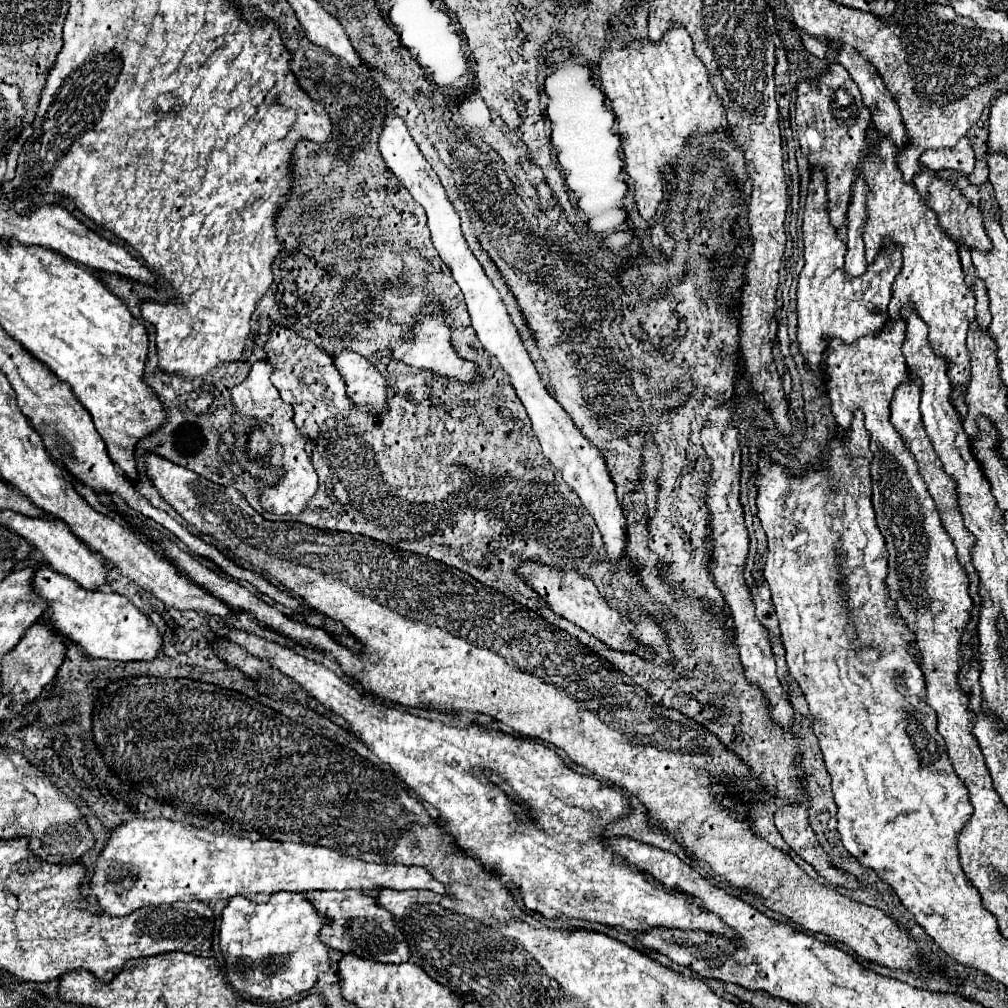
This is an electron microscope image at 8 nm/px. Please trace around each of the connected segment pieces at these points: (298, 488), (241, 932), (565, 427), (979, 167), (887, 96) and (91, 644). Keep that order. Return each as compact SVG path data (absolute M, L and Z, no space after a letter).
M256 362L252 366L248 378L232 390L232 402L234 402L234 410L236 410L234 416L240 420L268 422L274 428L274 436L284 446L284 470L286 470L286 474L274 488L264 488L262 506L274 514L300 514L304 510L304 506L308 504L308 500L312 498L314 490L318 488L318 478L316 478L312 462L304 450L306 438L300 434L300 430L296 428L296 424L292 420L294 410L288 402L284 402L280 398L278 390L270 382L270 374L272 374L270 362Z
M278 892L264 904L234 896L222 912L220 926L220 948L226 958L224 972L232 988L246 998L268 1002L282 1002L310 990L318 974L328 972L332 966L328 946L320 940L324 924L328 924L328 918L318 914L306 894L300 892Z
M388 108L388 116L386 116L384 130L380 134L378 144L380 144L380 154L382 154L384 162L388 164L388 168L396 174L396 178L404 184L404 188L414 196L414 200L424 206L426 216L428 216L428 228L432 234L432 244L438 250L444 264L450 268L456 284L462 288L462 294L466 298L468 312L472 318L472 326L474 326L482 346L498 358L498 362L502 364L502 368L510 376L512 386L514 386L518 398L522 400L522 404L532 420L532 428L540 440L544 456L554 464L554 468L558 468L562 472L566 484L570 484L570 488L576 490L584 508L594 516L594 520L602 532L610 562L614 564L614 568L620 566L620 558L622 558L624 548L626 548L626 532L622 528L624 514L622 514L622 508L618 504L618 498L614 492L614 482L610 480L610 474L608 474L608 468L606 468L606 462L604 462L600 450L596 446L592 446L582 436L582 432L574 426L574 422L566 414L566 410L550 396L550 392L542 384L540 374L538 374L536 366L532 364L532 360L522 344L522 338L520 338L516 326L512 324L512 318L510 318L510 314L500 298L500 292L492 286L492 282L484 274L484 268L480 266L480 262L476 260L476 256L472 254L472 250L468 248L468 244L462 236L460 216L454 212L438 176L430 168L430 164L424 160L424 156L418 150L412 136L408 134L404 120L398 118L392 108Z
M976 160L976 168L974 168L974 172L968 176L968 180L970 180L972 184L976 184L976 186L980 186L980 184L984 184L984 182L988 180L988 166L986 166L984 160Z
M842 46L842 48L838 50L834 62L842 64L842 66L850 72L852 80L858 84L858 88L860 88L860 92L862 92L862 100L864 100L866 108L870 110L870 114L872 114L872 124L874 124L874 128L880 130L882 134L890 134L890 138L894 138L894 144L896 144L898 148L906 146L908 136L906 136L906 126L904 126L904 122L902 122L902 114L900 114L900 110L898 110L896 100L894 100L892 94L888 92L888 88L886 88L882 76L878 74L878 70L876 70L862 54L858 54L858 50L854 50L854 48L850 48L850 46Z
M40 564L36 570L34 586L36 594L50 602L48 622L56 630L64 632L64 636L70 636L70 640L78 644L88 656L122 662L150 662L162 652L162 632L126 596L100 590L88 592L78 582L54 572L46 564Z

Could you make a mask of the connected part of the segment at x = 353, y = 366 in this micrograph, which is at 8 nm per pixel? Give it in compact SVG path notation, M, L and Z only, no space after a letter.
M346 352L334 358L334 366L342 374L346 394L354 404L372 404L378 412L386 408L386 382L366 358Z

